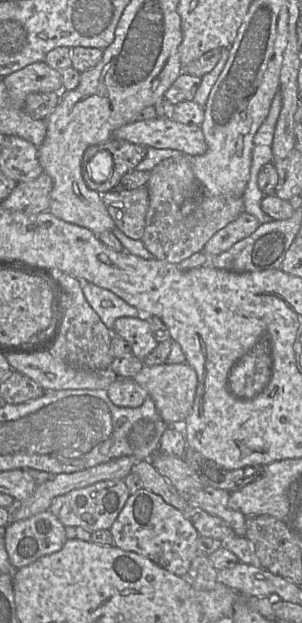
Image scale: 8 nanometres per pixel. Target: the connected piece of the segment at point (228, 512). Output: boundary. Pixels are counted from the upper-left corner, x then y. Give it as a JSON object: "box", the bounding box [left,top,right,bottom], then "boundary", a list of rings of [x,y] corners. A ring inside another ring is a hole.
{"box":[187,487,246,537],"boundary":[[[205,487],[187,498],[191,510],[203,510],[224,520],[238,537],[245,536],[246,516],[229,506],[230,493],[226,490]]]}

